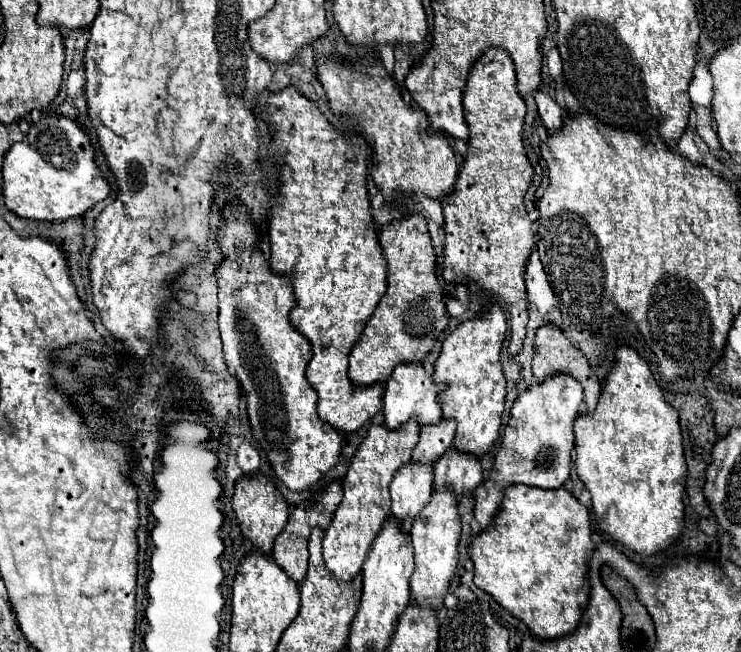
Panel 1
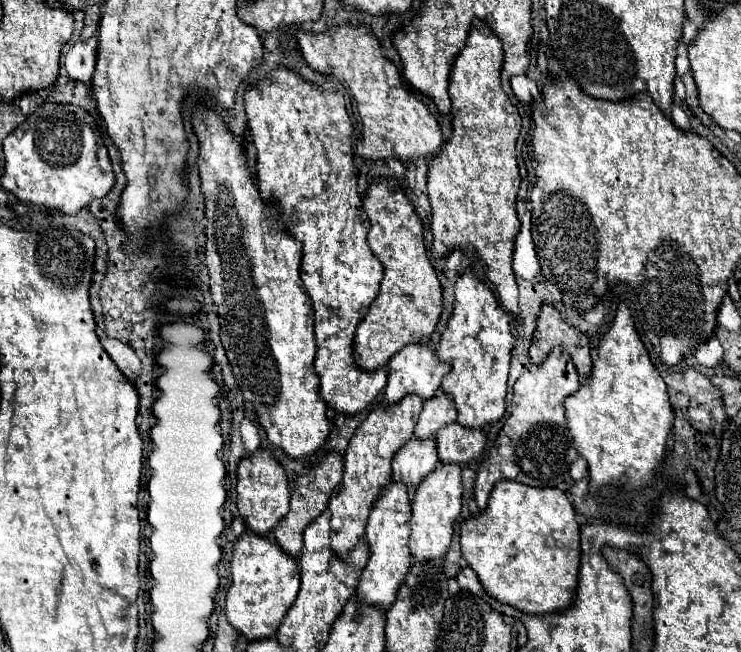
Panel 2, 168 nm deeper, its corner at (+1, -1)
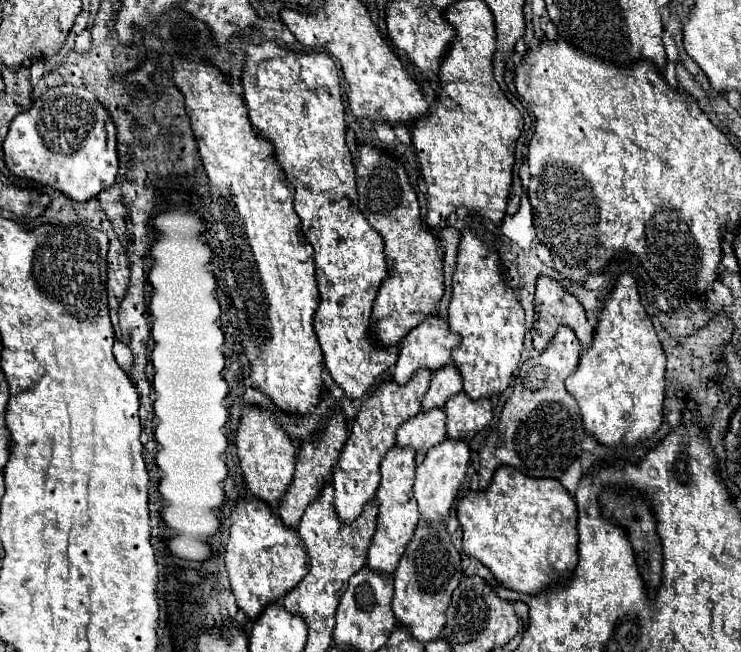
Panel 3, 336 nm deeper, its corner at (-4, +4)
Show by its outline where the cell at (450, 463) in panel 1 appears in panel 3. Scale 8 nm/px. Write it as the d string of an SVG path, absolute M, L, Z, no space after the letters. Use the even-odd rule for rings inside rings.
M465 391L455 393L445 403L447 413L447 437L471 437L483 427L489 425L493 411L491 411L491 399L481 397L481 401L469 401L465 397Z

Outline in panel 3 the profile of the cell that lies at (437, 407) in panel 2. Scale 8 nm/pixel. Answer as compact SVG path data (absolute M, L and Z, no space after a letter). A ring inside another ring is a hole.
M453 363L445 365L443 369L437 369L437 373L433 373L429 391L423 397L423 411L429 411L433 407L443 407L445 401L459 393L463 389L461 385L461 373L457 371L457 367Z

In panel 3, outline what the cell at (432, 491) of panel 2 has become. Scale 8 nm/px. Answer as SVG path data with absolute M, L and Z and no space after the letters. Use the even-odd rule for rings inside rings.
M445 439L441 441L439 445L431 447L423 459L423 463L417 467L417 475L415 475L415 485L413 485L413 491L415 491L415 499L419 503L419 513L421 513L421 519L425 521L441 521L453 501L457 499L457 493L459 493L459 487L465 479L465 473L467 473L467 463L469 463L469 445L465 439Z

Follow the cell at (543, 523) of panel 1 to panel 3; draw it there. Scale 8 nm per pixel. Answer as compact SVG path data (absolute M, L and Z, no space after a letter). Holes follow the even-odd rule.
M499 467L491 485L483 491L467 491L457 503L457 517L463 529L463 551L487 565L501 585L535 595L573 573L577 565L577 505L557 479L527 477L513 467Z

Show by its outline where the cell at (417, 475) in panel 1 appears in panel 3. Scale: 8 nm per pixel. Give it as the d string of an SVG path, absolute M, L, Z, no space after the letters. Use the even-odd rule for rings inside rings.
M445 409L419 411L415 417L401 423L397 429L397 445L413 447L415 451L427 453L433 445L441 443L447 437L445 433Z

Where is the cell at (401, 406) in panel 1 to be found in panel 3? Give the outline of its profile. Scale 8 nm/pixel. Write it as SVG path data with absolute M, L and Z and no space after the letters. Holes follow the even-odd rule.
M431 315L401 341L393 379L399 385L405 385L421 367L431 371L441 369L451 361L451 351L457 341L461 341L461 335L451 333L449 325L439 315Z

